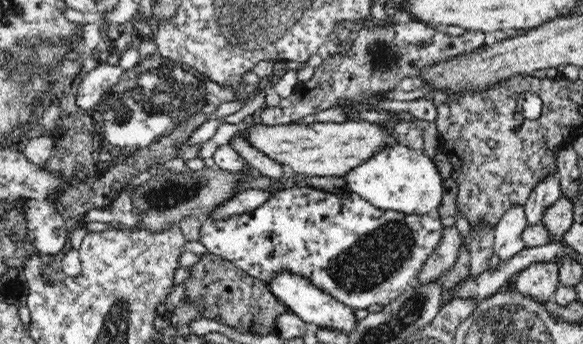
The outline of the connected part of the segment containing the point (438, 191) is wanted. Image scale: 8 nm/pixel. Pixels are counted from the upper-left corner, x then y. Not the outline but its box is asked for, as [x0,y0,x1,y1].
[349,142,444,215]

